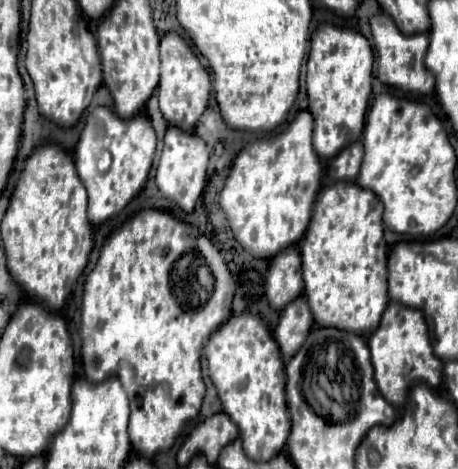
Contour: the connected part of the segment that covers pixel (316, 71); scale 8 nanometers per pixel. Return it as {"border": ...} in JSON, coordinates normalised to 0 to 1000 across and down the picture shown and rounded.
{"border":[[[707,51],[681,72],[668,192],[672,235],[686,252],[686,320],[699,337],[734,333],[738,320],[790,290],[803,209],[812,196],[812,136],[817,115],[808,90],[782,64]]]}

